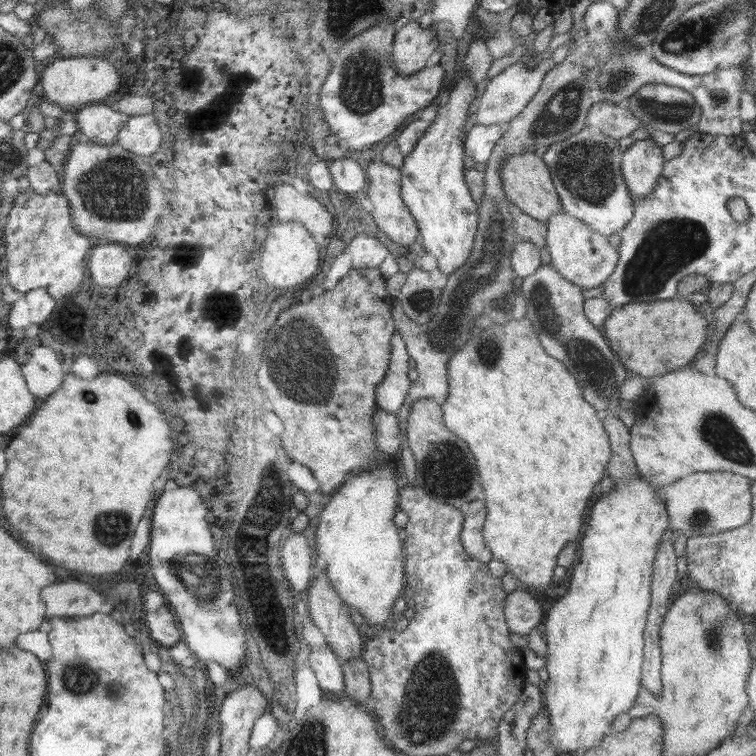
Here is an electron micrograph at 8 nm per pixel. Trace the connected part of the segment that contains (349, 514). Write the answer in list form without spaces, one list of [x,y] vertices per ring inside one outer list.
[[[389,465],[379,466],[370,472],[357,474],[339,486],[332,495],[330,502],[319,515],[319,525],[316,529],[316,552],[319,560],[325,562],[324,571],[327,572],[334,590],[349,608],[356,608],[364,615],[364,621],[369,626],[384,625],[395,627],[396,618],[392,612],[396,598],[402,594],[405,583],[405,556],[402,555],[402,539],[399,528],[395,526],[394,515],[399,506],[399,489],[401,481],[397,479],[395,470]]]

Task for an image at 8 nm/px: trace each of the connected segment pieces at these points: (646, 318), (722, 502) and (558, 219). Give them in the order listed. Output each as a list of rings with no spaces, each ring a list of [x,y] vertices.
[[[678,296],[613,307],[603,324],[603,336],[623,366],[646,379],[691,366],[708,338],[707,327],[708,322],[689,297]]]
[[[694,472],[666,489],[665,507],[671,526],[684,536],[708,536],[740,528],[750,521],[752,480],[732,472]]]
[[[563,208],[550,215],[546,223],[546,246],[556,272],[582,290],[604,284],[614,272],[619,259],[619,252],[612,247],[608,237],[599,235],[589,224],[570,216]]]

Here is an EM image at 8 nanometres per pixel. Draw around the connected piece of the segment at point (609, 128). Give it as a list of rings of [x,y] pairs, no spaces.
[[[606,102],[593,104],[586,120],[586,126],[615,140],[630,136],[642,123],[631,111]]]

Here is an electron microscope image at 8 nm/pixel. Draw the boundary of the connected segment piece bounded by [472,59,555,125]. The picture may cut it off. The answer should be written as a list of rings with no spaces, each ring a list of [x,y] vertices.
[[[542,59],[535,69],[528,70],[523,64],[516,62],[506,68],[504,72],[498,74],[498,76],[487,80],[481,87],[478,96],[480,104],[478,104],[478,110],[476,110],[476,113],[472,117],[473,122],[489,125],[514,120],[514,117],[522,112],[536,92],[539,91],[543,78],[554,65],[553,59]]]

